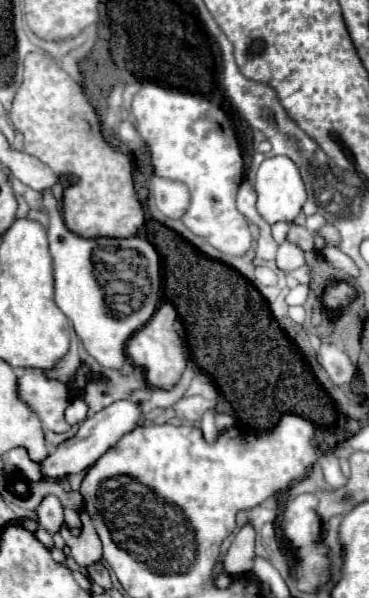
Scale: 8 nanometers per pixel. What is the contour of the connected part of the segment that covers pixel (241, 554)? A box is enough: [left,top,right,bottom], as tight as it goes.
[223,523,255,575]

